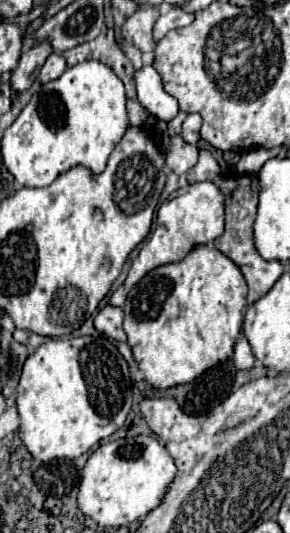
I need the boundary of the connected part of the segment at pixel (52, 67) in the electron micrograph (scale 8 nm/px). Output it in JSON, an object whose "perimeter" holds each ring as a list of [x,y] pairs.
{"perimeter":[[[53,52],[53,54],[45,60],[45,64],[43,64],[43,68],[41,68],[41,74],[39,74],[41,84],[47,84],[47,82],[51,82],[51,80],[57,80],[57,78],[63,74],[65,68],[67,68],[67,64],[65,64],[63,54]]]}

